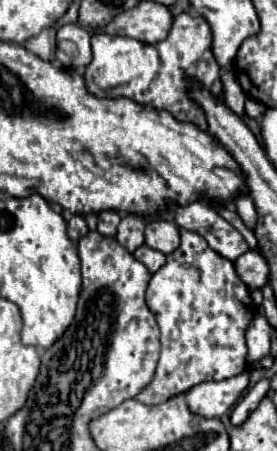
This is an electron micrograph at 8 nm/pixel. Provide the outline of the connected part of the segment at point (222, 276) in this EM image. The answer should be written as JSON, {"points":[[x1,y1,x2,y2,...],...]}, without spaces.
{"points":[[180,229,180,247,166,255,166,265,160,267,148,285,146,303,156,317,160,327,160,359,154,379,136,395,144,405,158,405,166,399,190,391,194,385,204,381,224,381,248,371,248,349,244,341,246,327,254,317,254,303,248,285,238,277,234,263,218,255,202,235,196,231]]}

